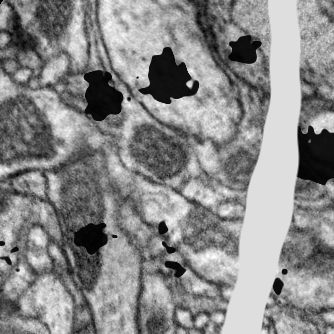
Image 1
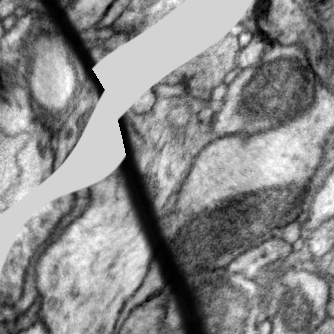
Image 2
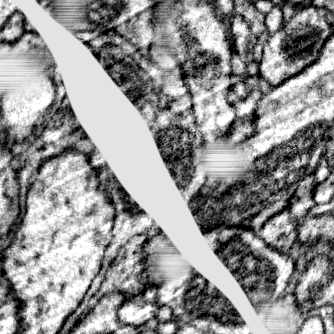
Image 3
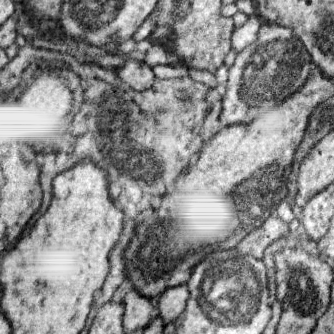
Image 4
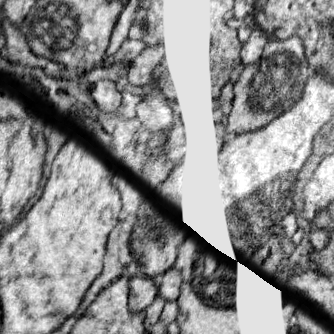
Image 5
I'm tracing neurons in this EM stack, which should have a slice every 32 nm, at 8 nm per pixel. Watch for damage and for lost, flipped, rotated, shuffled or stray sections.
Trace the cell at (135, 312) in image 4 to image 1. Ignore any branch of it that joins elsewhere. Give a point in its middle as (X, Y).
(55, 69)

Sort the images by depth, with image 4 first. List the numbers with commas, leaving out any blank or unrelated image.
4, 2, 5, 3, 1

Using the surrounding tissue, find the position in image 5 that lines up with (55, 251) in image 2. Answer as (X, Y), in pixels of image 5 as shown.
(15, 234)

